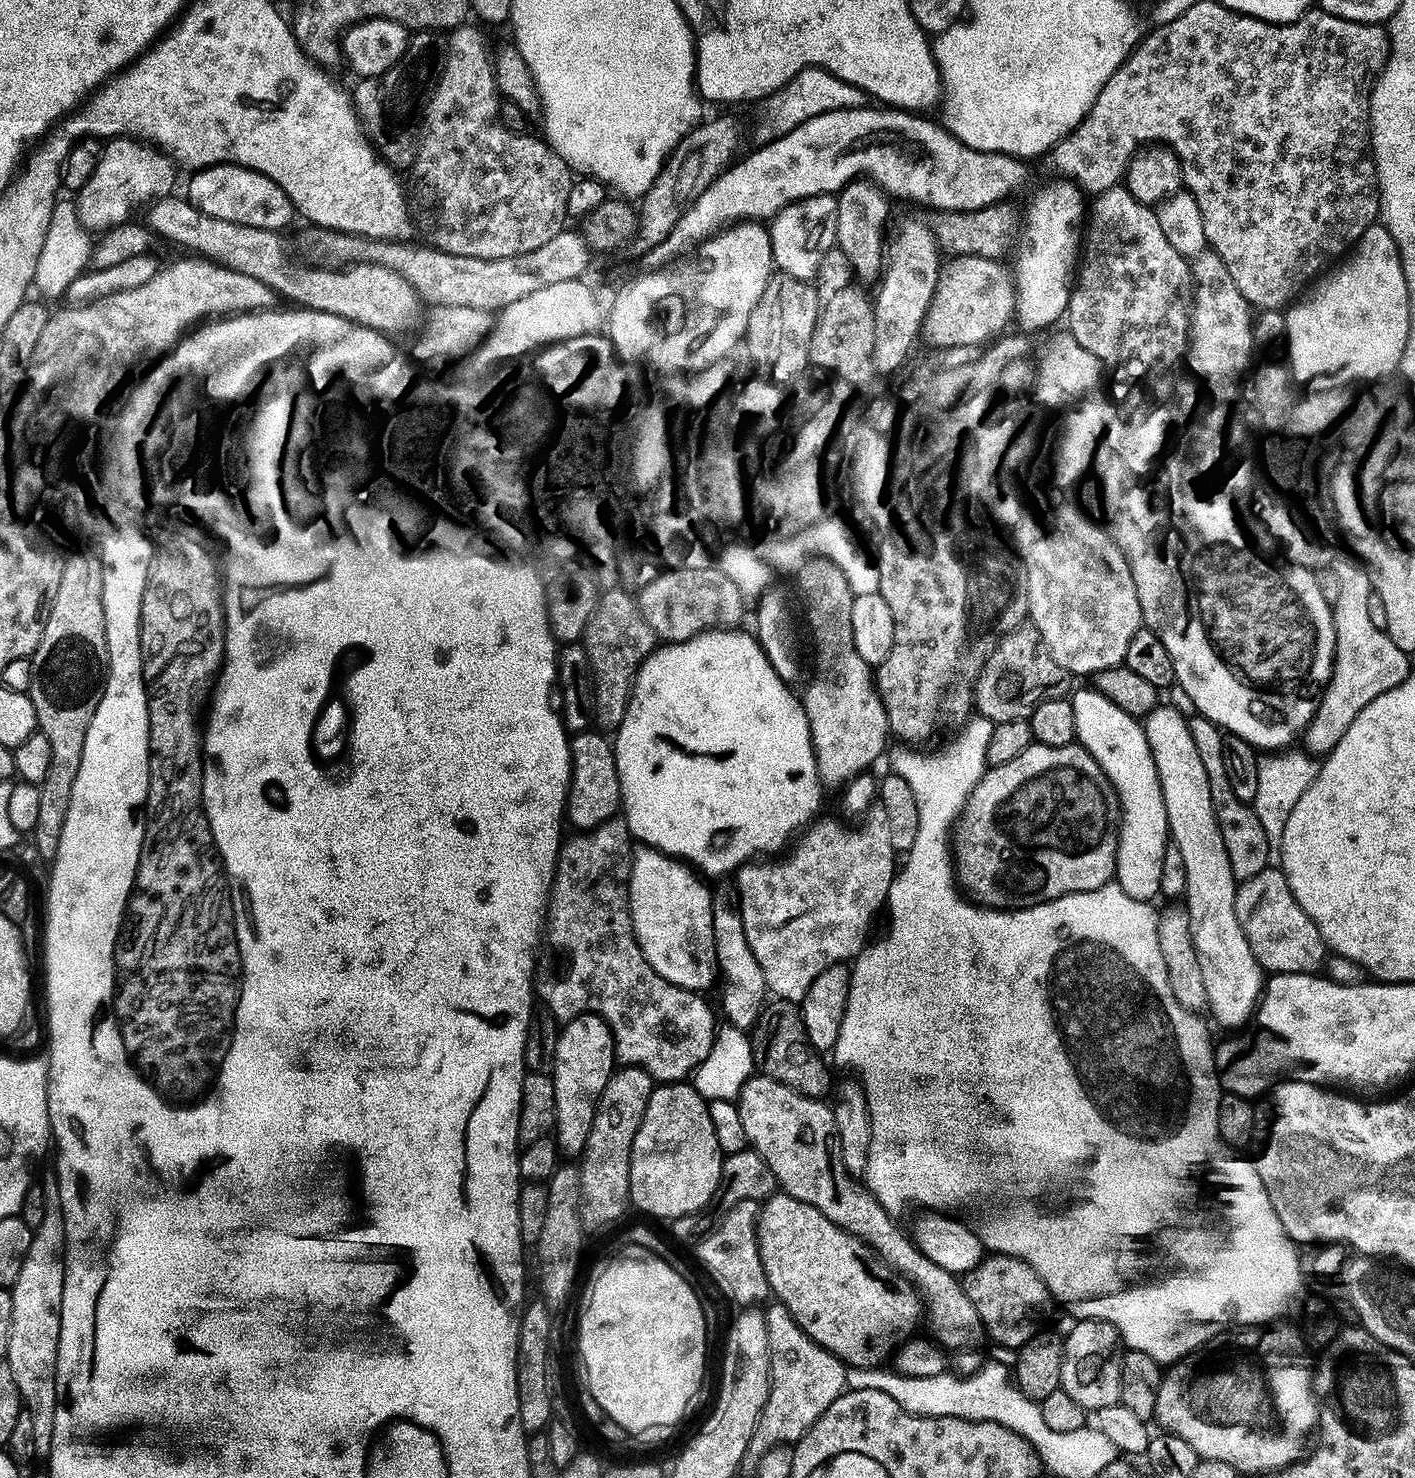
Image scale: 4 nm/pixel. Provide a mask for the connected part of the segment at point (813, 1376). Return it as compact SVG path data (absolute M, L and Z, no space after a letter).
M791 1330L792 1332L768 1333L768 1349L772 1352L772 1385L768 1395L768 1405L758 1422L756 1432L748 1447L747 1459L759 1462L768 1451L780 1445L797 1445L801 1438L816 1425L817 1422L834 1406L834 1402L843 1396L846 1391L846 1376L848 1368L834 1354L830 1354L822 1346L818 1346L805 1332Z

